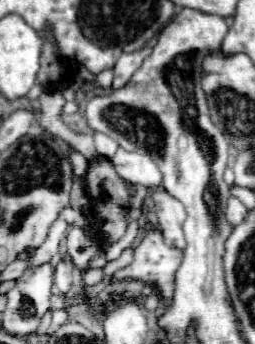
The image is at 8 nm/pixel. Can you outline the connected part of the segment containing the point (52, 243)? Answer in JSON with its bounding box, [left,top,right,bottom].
[33,219,67,263]

